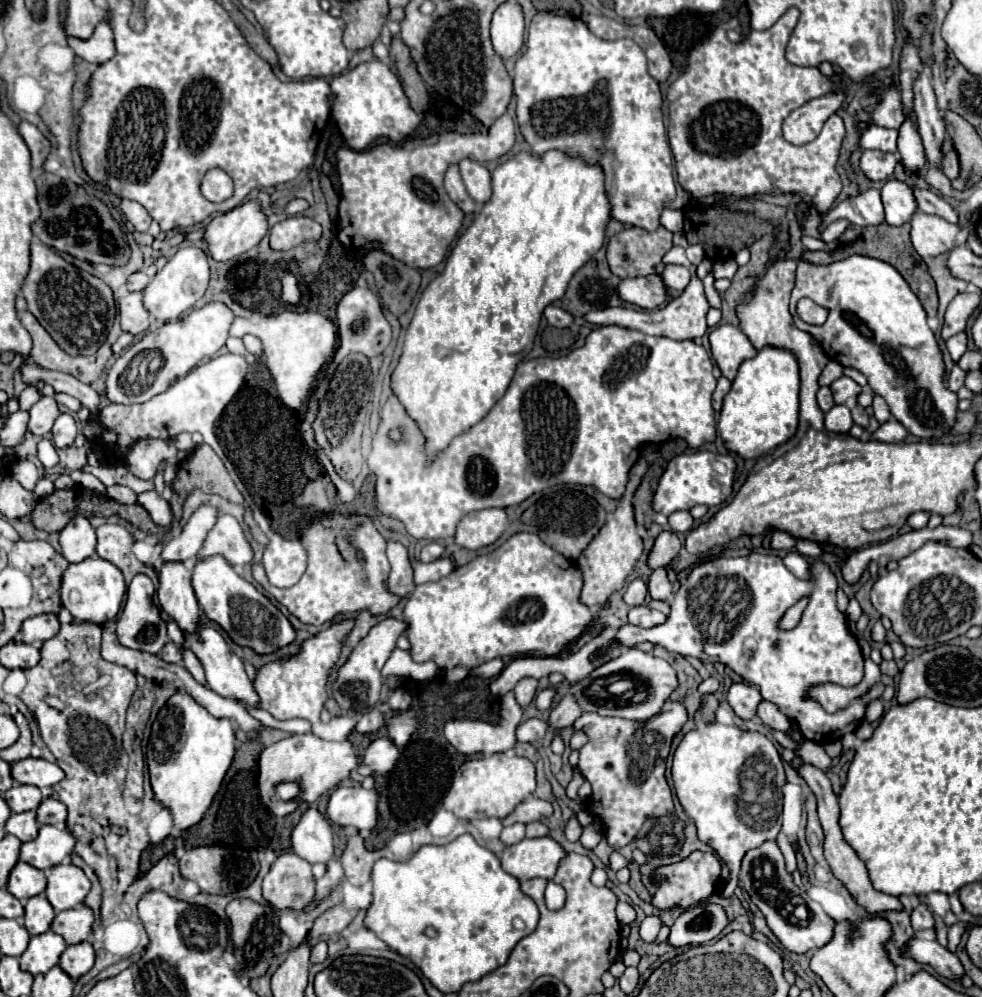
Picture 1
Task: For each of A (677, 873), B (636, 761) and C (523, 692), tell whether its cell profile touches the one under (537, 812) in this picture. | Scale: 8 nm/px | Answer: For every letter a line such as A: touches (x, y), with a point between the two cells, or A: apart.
A: apart
B: apart
C: apart

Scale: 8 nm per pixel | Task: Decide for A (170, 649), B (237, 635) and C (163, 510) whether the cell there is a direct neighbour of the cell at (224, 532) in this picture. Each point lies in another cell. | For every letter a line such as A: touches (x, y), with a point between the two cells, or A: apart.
A: apart
B: touches (222, 556)
C: apart

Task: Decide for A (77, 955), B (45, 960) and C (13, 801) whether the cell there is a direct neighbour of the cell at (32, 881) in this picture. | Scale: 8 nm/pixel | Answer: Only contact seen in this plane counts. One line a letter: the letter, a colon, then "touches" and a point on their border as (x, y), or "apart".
A: apart
B: apart
C: apart

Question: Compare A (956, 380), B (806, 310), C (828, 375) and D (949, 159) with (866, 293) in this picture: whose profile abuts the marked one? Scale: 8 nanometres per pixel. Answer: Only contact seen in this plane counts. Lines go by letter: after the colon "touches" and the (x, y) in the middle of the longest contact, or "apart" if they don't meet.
A: touches (948, 389)
B: touches (815, 303)
C: touches (837, 362)
D: apart

